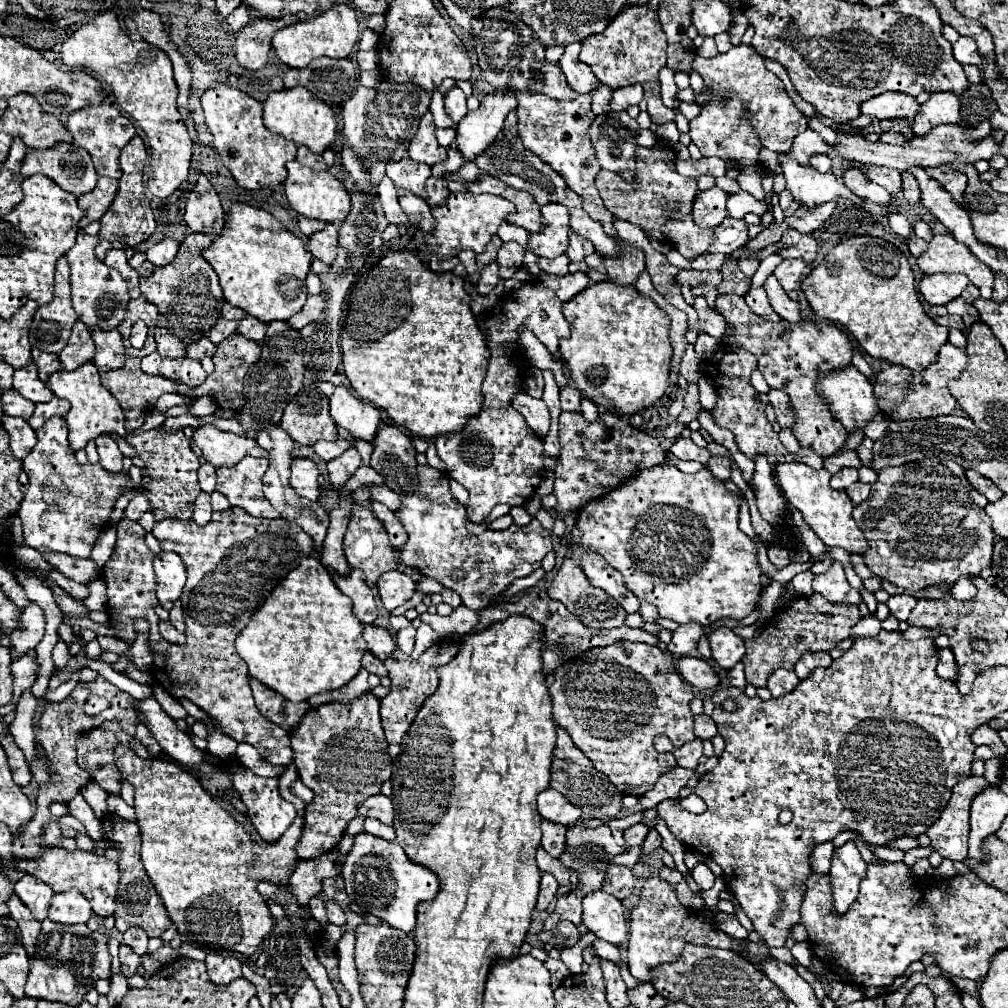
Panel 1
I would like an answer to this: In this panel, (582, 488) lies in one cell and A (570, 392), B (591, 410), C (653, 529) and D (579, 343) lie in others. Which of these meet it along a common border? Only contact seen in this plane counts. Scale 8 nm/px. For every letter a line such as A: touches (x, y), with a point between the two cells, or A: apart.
A: touches (571, 412)
B: touches (587, 420)
C: touches (622, 483)
D: touches (613, 411)

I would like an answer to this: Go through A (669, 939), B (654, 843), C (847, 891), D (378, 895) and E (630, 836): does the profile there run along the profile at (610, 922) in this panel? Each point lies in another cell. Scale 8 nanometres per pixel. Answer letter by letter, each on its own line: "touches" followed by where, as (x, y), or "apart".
A: touches (627, 927)
B: apart
C: apart
D: apart
E: apart

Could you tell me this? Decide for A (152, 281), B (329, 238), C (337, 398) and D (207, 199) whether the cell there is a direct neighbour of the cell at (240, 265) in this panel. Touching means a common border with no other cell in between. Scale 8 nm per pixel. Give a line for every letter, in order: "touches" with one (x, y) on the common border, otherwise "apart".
A: touches (213, 269)
B: touches (309, 251)
C: apart
D: touches (224, 223)

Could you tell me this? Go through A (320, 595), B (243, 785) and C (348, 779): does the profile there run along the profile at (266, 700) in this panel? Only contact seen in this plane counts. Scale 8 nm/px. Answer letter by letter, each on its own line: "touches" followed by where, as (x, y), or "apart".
A: touches (275, 691)
B: apart
C: touches (300, 720)

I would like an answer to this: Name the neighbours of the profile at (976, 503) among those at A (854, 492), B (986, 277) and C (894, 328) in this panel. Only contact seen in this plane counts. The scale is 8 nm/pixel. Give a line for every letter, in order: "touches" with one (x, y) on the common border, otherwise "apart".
A: touches (867, 498)
B: apart
C: apart

